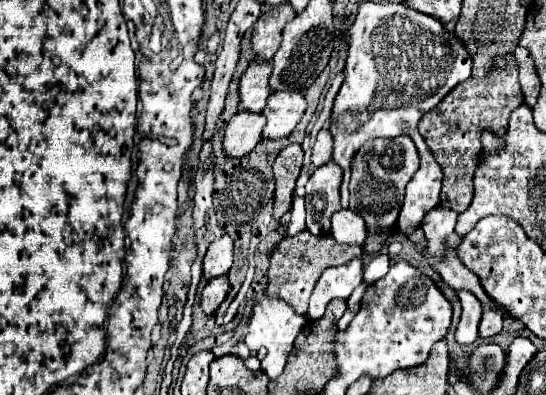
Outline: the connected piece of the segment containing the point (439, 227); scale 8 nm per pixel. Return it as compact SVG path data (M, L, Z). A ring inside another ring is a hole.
M438 205L424 217L422 231L424 231L426 239L430 239L430 251L434 251L434 255L442 255L438 251L438 243L442 237L446 237L450 231L454 231L456 217L458 217L458 213L450 211L446 205Z

